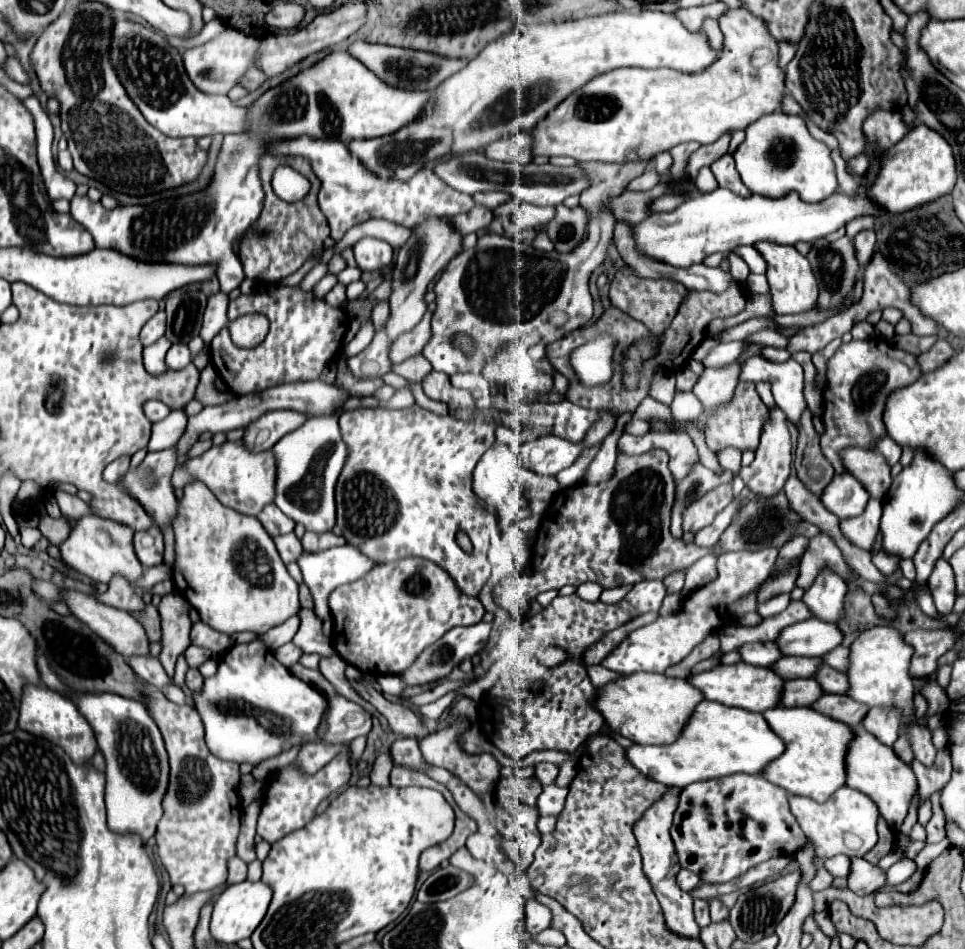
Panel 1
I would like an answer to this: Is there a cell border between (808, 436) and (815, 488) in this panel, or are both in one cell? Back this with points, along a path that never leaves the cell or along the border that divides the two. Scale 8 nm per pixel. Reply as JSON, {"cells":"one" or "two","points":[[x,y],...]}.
{"cells":"one","points":[[811,462]]}

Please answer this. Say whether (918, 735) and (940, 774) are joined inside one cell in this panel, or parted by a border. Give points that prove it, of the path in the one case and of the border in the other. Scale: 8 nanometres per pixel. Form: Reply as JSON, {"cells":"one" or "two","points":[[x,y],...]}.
{"cells":"two","points":[[915,757],[924,766],[933,767],[937,756],[937,751]]}

